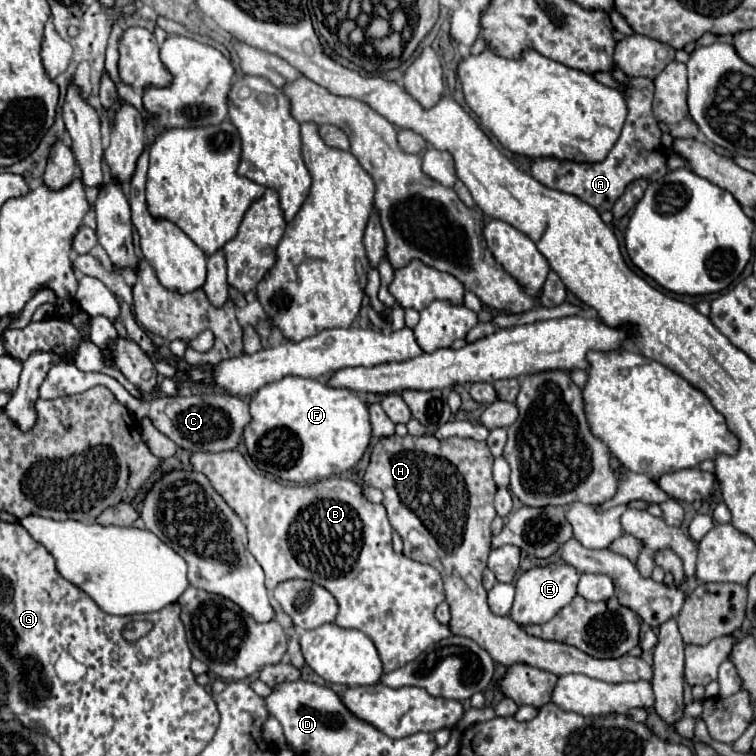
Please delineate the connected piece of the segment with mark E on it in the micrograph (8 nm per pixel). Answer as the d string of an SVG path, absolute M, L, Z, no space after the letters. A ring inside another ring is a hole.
M556 562L550 566L536 566L524 572L516 584L514 584L514 604L510 610L510 618L518 626L528 626L528 624L544 624L550 618L554 618L570 600L576 596L576 586L580 580L580 572L576 572L572 566L564 562Z

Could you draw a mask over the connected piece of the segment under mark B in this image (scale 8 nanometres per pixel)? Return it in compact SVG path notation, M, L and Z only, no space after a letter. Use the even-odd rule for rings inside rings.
M236 450L194 452L190 456L190 464L196 472L202 472L210 480L212 488L226 500L226 504L246 526L248 550L266 574L266 588L274 590L284 580L302 578L330 590L340 606L336 624L342 628L362 630L366 636L370 636L380 654L384 672L402 668L404 664L416 660L430 644L452 634L450 628L440 624L434 616L436 606L444 602L440 572L430 564L410 560L392 550L392 526L388 522L386 508L382 504L368 502L356 482L324 478L314 484L284 486L256 474Z

